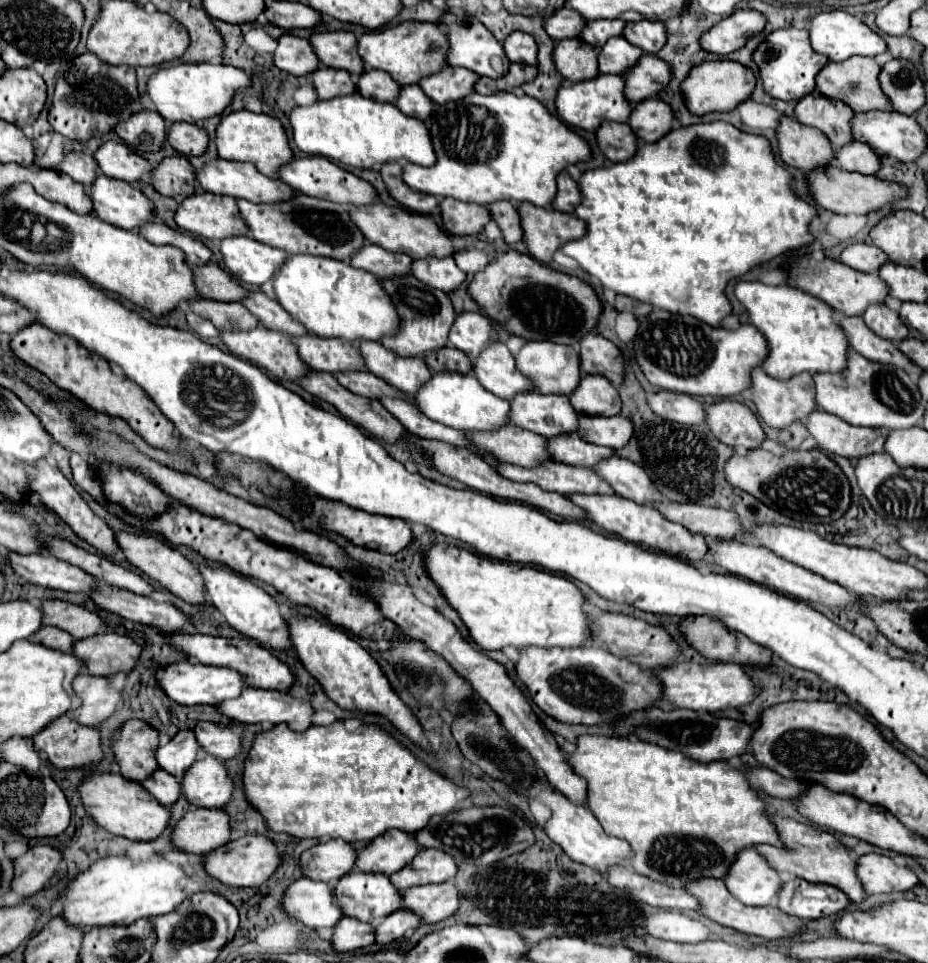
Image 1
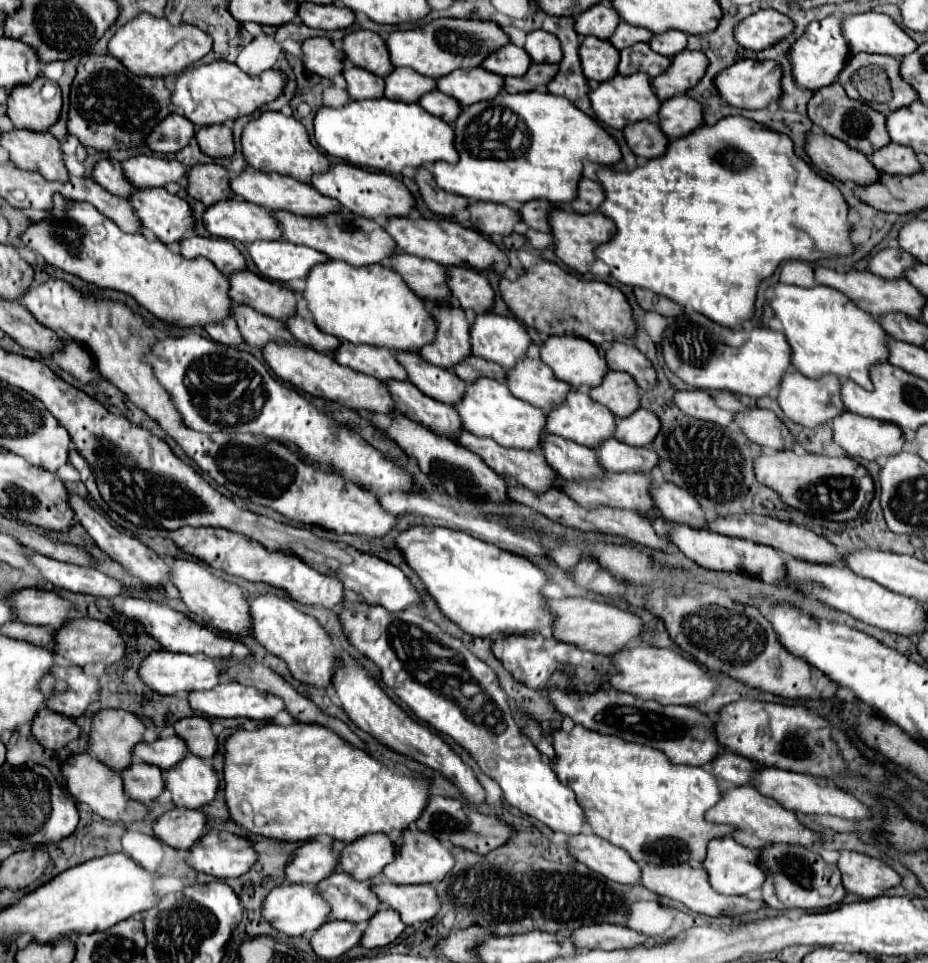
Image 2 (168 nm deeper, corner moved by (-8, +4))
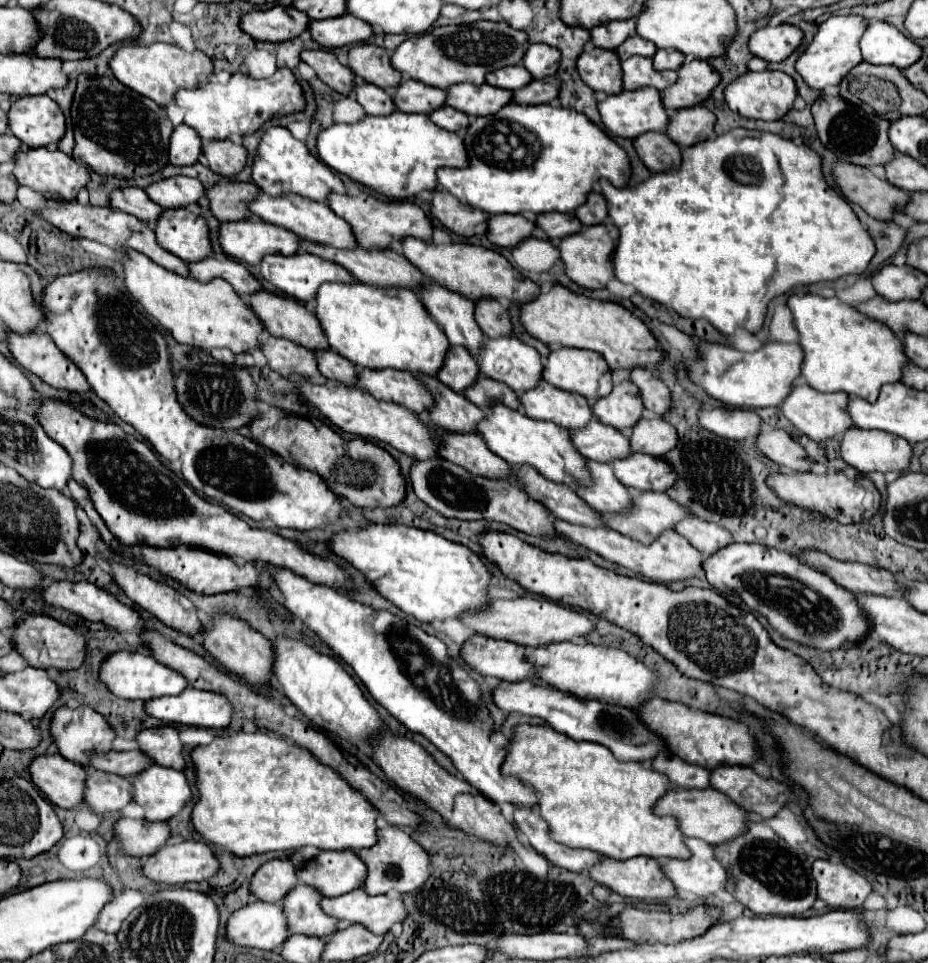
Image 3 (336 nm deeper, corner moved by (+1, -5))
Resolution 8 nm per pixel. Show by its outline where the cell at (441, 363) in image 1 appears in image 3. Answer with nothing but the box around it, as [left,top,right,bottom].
[465,377,519,411]

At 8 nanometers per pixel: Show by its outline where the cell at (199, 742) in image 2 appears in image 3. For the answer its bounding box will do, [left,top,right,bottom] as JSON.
[137,725,185,769]

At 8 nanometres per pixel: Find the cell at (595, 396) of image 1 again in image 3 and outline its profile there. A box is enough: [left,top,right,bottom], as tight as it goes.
[591,381,643,431]

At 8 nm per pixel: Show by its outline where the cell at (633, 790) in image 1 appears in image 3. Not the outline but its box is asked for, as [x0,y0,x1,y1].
[503,725,689,861]

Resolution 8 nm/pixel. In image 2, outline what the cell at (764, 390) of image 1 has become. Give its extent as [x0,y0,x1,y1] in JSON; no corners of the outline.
[778,372,846,428]

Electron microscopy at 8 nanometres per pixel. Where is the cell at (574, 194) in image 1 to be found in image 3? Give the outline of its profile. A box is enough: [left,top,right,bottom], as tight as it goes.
[575,193,607,225]

